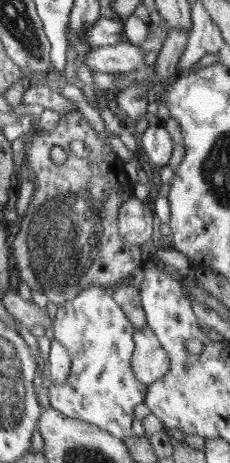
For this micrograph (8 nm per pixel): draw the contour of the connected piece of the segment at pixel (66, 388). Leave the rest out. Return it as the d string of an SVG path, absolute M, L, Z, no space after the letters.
M89 286L80 291L72 300L58 304L56 318L53 321L54 339L56 339L69 353L71 370L68 380L64 383L53 383L49 387L51 407L60 411L64 416L74 420L84 420L97 425L105 432L121 440L132 436L132 421L134 409L144 403L147 385L144 385L133 372L132 354L134 350L134 331L130 320L123 310L116 304L109 288Z

